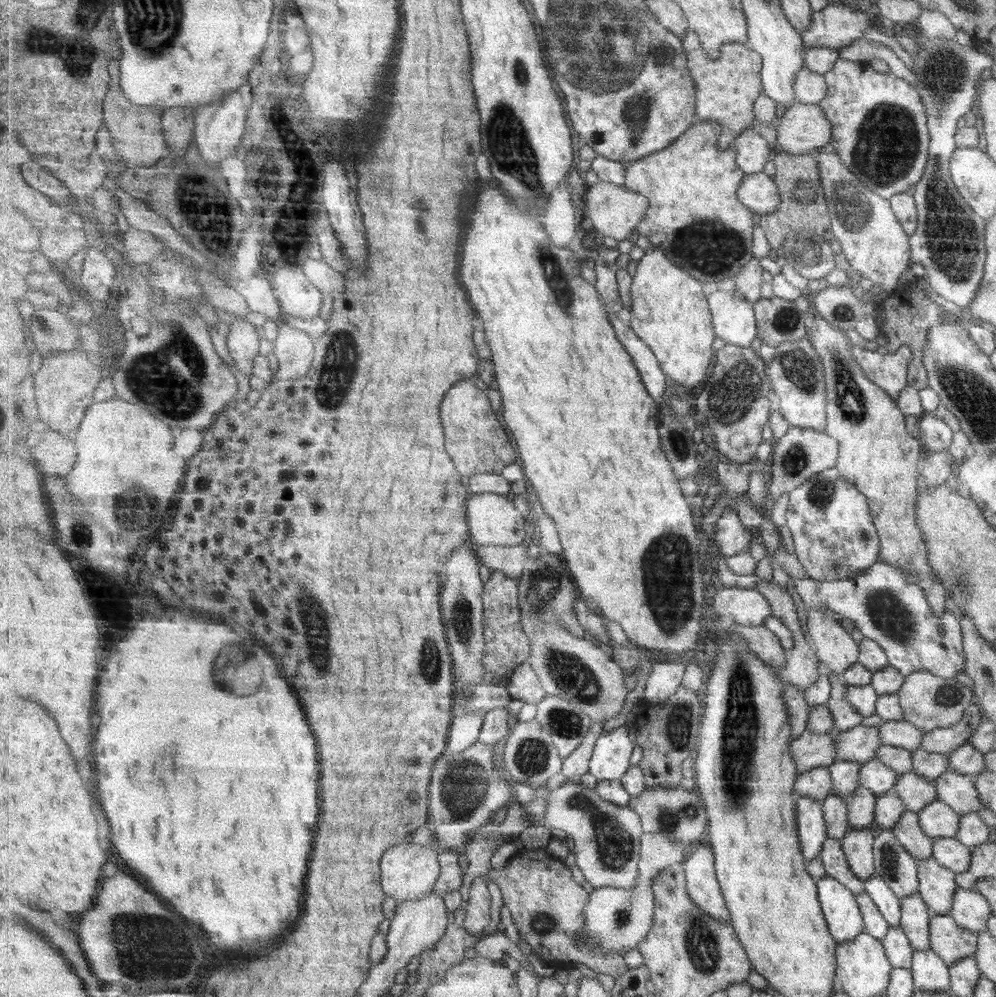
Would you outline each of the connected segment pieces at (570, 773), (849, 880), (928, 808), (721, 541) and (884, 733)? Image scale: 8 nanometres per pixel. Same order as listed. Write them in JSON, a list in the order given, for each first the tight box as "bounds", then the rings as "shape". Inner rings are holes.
[{"bounds":[562,722,603,780],"shape":[[[603,722],[592,723],[589,734],[584,738],[584,741],[579,745],[577,750],[574,750],[563,763],[562,774],[567,778],[577,780],[577,776],[582,777],[590,772],[590,760],[594,753],[594,748],[597,739],[603,733]]]},{"bounds":[819,838,864,896],"shape":[[[827,838],[823,842],[822,851],[819,852],[819,860],[821,860],[826,877],[833,878],[839,884],[843,884],[854,896],[864,891],[863,884],[849,870],[847,862],[845,862],[845,855],[841,852],[841,846],[837,840]]]},{"bounds":[917,800,959,839],"shape":[[[937,800],[926,804],[917,812],[921,832],[930,839],[955,838],[959,817],[949,806]]]},{"bounds":[711,509,753,557],"shape":[[[726,509],[715,525],[715,538],[711,544],[719,548],[723,557],[749,551],[753,541],[751,531],[741,522],[736,510]]]},{"bounds":[878,720,924,751],"shape":[[[885,720],[878,728],[881,744],[908,751],[920,748],[924,732],[903,720]]]}]

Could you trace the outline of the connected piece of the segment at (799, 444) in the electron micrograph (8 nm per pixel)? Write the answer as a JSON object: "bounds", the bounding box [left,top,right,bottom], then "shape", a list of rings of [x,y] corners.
{"bounds":[768,426,838,502],"shape":[[[791,426],[791,429],[773,446],[770,461],[772,476],[768,492],[773,494],[775,502],[783,494],[791,493],[798,488],[804,480],[818,472],[834,467],[838,458],[838,441],[833,440],[827,433],[815,432],[809,428],[798,428]]]}

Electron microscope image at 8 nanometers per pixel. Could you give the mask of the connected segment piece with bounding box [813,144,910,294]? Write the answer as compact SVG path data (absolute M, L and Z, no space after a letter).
M826 144L815 153L820 188L830 218L831 232L849 266L863 279L870 280L881 292L890 293L897 287L901 272L909 267L908 236L895 218L890 204L859 182L839 161L835 149Z

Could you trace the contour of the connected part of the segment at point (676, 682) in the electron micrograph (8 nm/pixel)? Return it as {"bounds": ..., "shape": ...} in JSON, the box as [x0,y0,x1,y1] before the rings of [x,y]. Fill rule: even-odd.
{"bounds":[641,661,687,707],"shape":[[[657,661],[647,678],[646,688],[641,696],[643,703],[649,702],[653,707],[669,700],[682,686],[686,667],[687,664],[683,661]]]}

